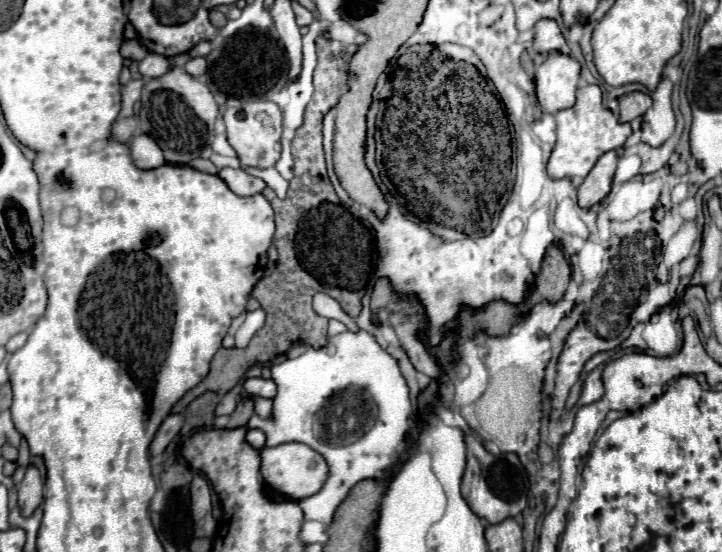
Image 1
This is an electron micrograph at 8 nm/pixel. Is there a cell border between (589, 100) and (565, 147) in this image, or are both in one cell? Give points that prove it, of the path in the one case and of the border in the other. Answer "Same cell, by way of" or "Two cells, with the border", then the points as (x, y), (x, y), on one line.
Same cell, by way of (574, 141)

